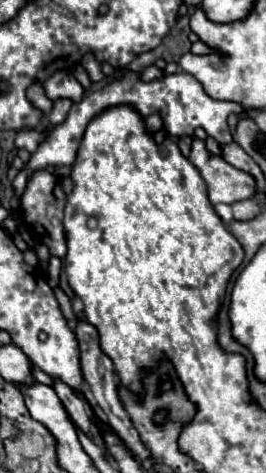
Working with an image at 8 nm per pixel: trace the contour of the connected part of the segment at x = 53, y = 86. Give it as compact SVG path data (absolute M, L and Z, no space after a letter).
M57 71L53 73L45 83L45 95L55 101L55 99L61 99L61 97L67 97L71 101L81 101L83 97L83 87L79 85L79 81L69 73L69 71Z

